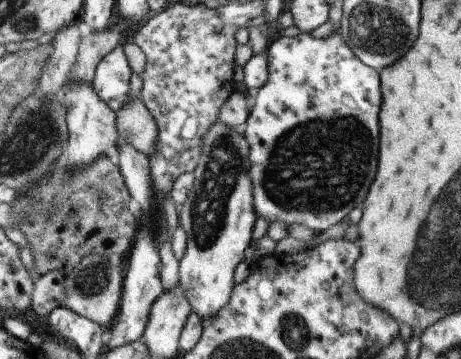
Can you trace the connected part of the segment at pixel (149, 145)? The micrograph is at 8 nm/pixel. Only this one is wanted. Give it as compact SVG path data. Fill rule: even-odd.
M140 96L130 99L117 111L117 124L126 142L145 152L149 158L155 153L159 137L158 123Z

